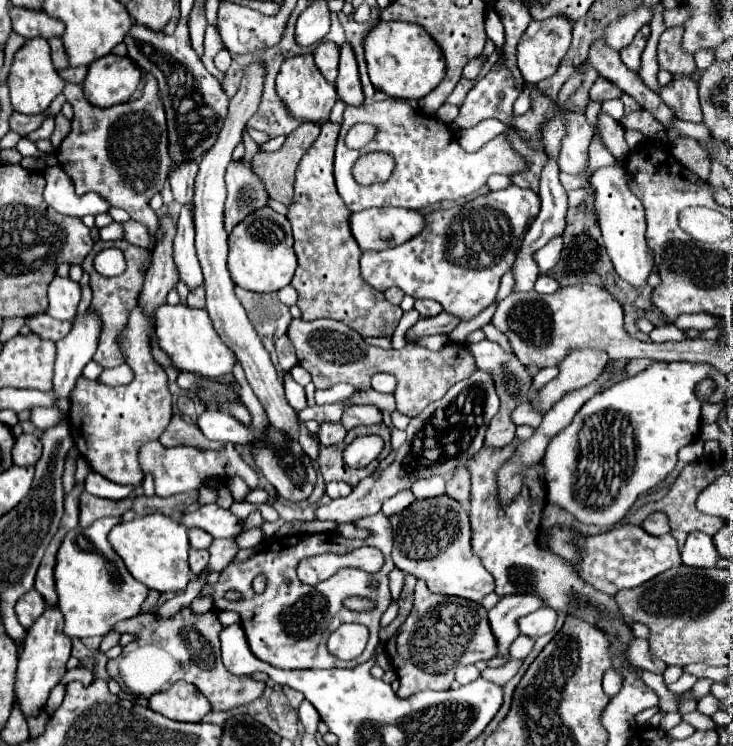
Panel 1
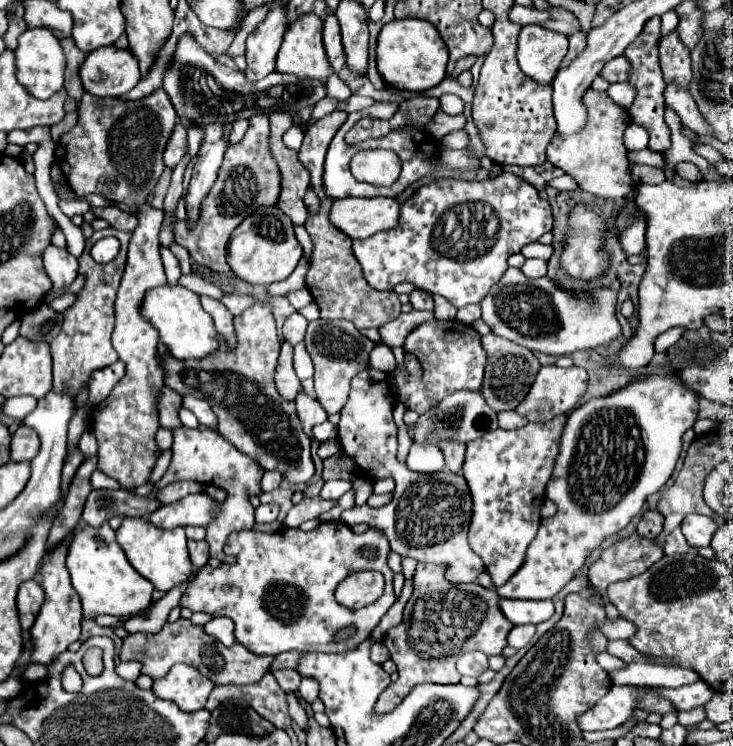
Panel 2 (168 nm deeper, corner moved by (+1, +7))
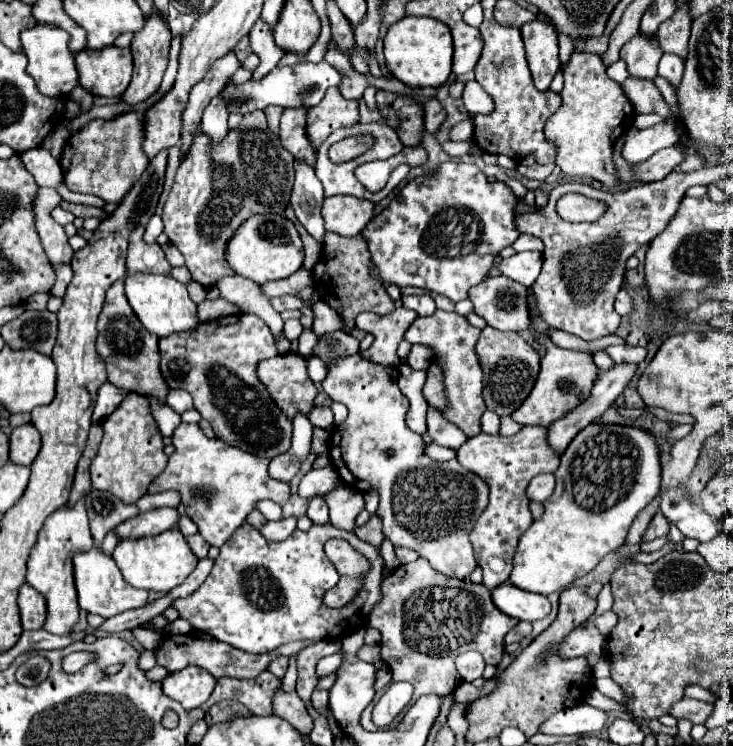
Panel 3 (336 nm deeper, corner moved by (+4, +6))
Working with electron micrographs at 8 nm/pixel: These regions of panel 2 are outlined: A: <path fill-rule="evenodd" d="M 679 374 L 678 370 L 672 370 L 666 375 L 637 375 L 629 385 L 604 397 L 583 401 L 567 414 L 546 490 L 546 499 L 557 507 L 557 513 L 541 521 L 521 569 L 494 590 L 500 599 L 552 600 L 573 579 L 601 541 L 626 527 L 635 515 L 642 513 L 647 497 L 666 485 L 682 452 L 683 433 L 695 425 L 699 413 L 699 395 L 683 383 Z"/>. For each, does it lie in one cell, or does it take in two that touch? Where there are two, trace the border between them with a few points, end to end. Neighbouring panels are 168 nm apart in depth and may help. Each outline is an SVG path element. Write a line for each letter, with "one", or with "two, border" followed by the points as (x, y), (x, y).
A: one

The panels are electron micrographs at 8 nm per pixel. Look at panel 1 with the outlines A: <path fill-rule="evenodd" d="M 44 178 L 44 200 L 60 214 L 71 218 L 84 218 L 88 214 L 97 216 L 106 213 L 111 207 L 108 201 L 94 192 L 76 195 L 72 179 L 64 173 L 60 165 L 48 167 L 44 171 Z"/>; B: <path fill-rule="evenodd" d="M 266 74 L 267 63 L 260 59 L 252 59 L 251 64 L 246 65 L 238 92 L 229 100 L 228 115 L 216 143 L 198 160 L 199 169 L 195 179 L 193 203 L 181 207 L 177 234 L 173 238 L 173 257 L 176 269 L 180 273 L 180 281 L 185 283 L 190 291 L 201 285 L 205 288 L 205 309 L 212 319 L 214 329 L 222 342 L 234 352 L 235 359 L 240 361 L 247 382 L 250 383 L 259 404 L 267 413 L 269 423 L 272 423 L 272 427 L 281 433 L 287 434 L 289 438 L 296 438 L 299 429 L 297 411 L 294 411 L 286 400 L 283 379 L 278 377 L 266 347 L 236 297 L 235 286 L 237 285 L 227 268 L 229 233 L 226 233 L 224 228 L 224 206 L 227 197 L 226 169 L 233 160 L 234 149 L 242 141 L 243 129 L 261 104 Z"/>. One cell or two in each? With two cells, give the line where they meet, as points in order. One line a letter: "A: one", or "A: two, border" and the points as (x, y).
A: one
B: two, border (193, 203), (194, 246), (202, 272), (203, 284)

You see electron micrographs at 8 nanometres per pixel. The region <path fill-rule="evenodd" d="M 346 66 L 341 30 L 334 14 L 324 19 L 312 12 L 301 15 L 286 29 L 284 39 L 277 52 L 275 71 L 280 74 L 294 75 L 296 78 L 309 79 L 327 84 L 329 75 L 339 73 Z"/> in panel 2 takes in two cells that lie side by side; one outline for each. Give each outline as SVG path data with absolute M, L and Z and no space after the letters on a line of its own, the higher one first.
M312 12L301 15L295 23L286 29L284 39L277 52L275 71L280 74L294 75L296 78L309 79L327 84L329 75L335 73L326 57L322 40L324 21Z
M334 14L324 19L322 40L326 57L335 73L339 73L346 66L346 58L342 44L341 30Z

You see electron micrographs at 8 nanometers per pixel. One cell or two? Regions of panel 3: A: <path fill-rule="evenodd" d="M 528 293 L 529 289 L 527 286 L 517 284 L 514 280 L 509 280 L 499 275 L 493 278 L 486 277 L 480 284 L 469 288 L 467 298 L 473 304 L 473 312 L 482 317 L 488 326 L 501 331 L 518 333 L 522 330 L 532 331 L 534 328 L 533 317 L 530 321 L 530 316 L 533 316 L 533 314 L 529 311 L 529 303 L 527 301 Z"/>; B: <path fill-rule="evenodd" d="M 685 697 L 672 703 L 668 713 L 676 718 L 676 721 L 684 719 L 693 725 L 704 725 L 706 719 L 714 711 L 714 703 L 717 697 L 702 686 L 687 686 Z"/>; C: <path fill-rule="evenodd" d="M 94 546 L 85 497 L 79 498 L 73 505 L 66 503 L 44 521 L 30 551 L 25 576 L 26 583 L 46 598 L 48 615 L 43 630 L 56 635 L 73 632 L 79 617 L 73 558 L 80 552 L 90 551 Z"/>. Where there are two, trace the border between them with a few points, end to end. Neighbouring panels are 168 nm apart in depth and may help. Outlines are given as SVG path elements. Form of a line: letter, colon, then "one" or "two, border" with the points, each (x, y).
A: one
B: two, border (685, 697), (694, 697), (713, 703)
C: one

